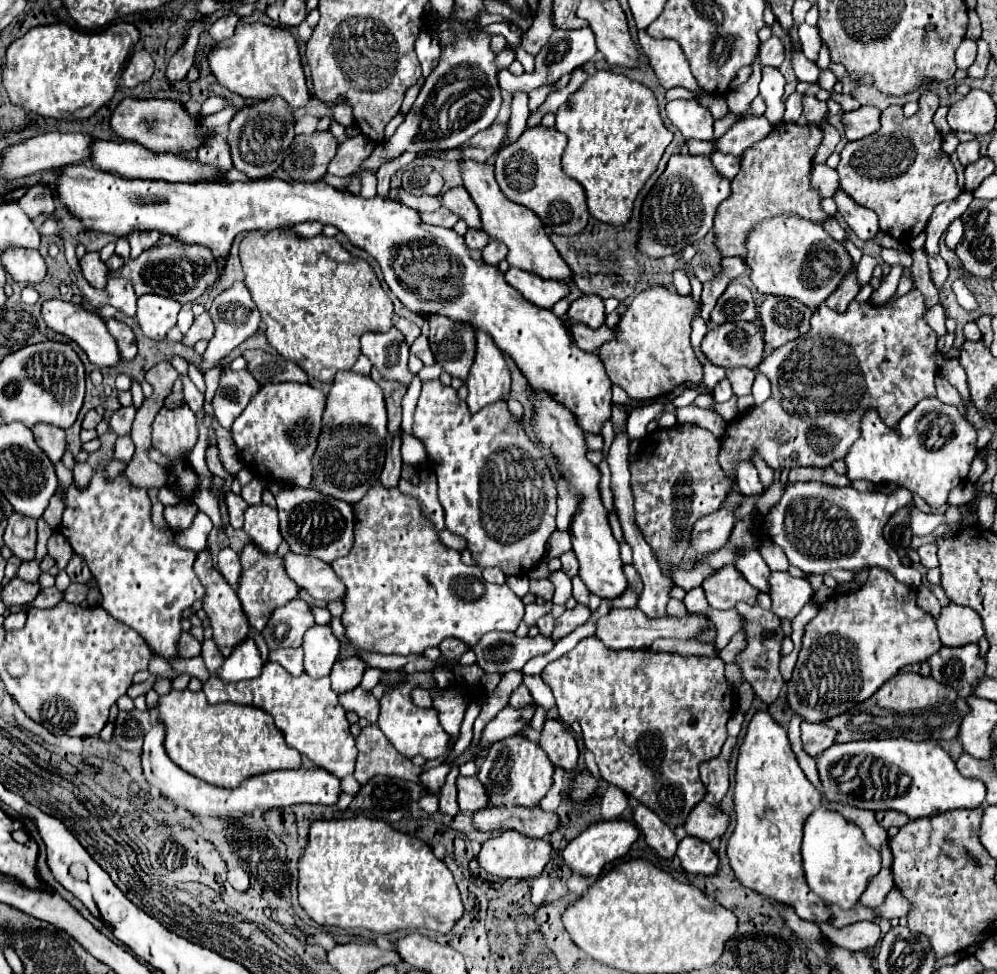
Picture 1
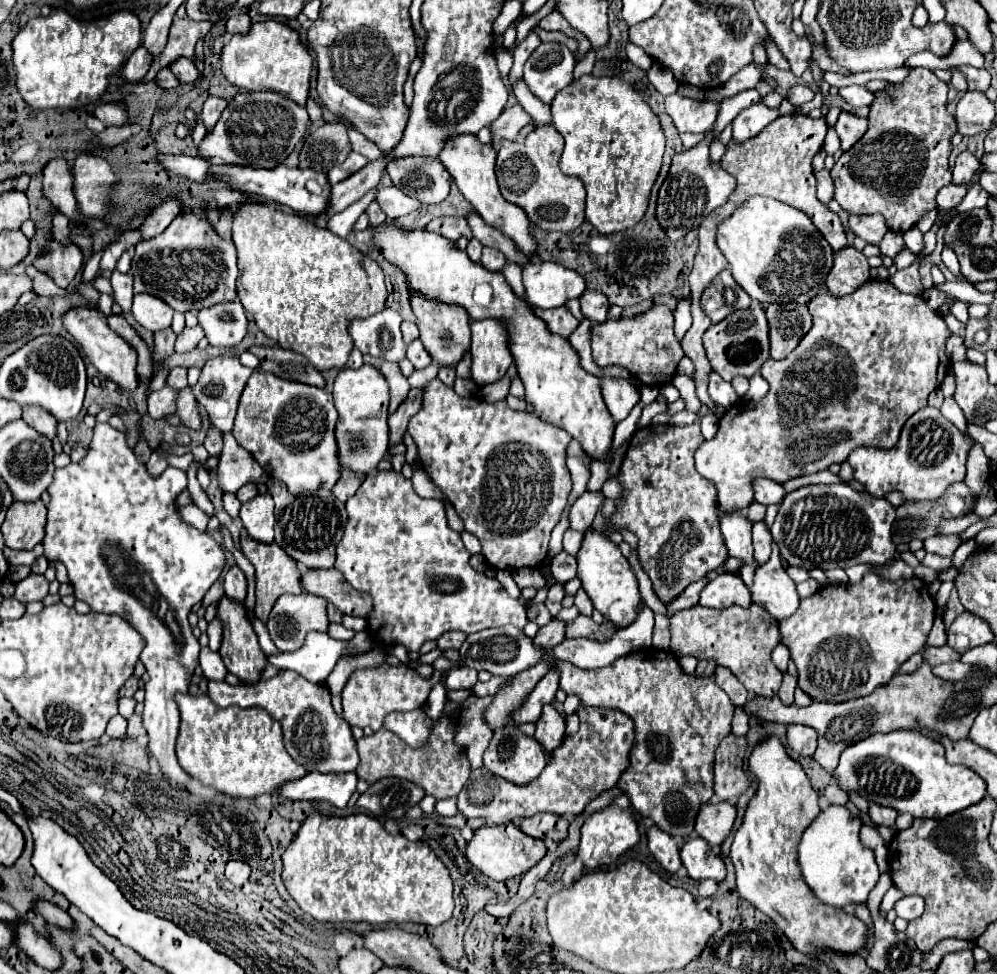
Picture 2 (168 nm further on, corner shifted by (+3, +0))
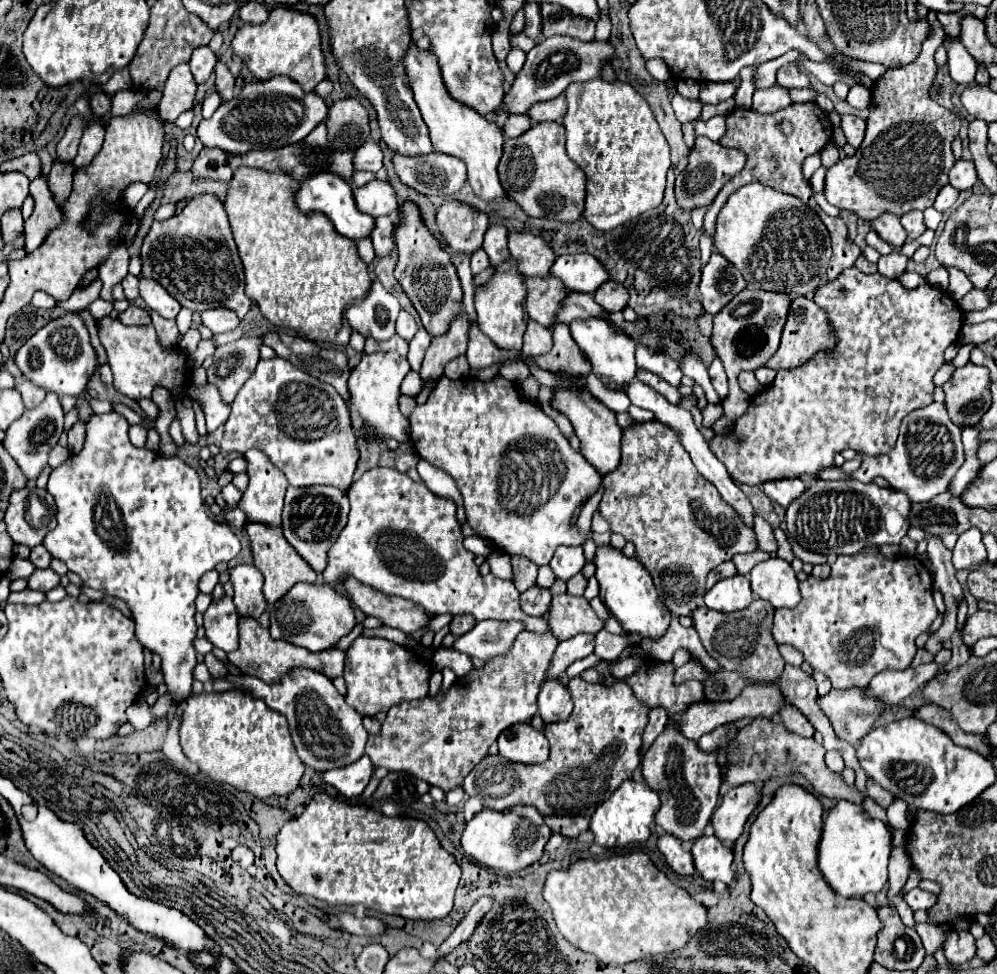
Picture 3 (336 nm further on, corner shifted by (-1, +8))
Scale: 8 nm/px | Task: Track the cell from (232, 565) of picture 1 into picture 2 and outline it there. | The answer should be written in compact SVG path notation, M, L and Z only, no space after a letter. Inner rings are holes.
M232 567L226 577L224 577L224 591L226 591L226 597L232 599L232 601L238 601L242 603L246 599L246 591L248 591L248 581L244 577L244 573L240 571L240 567Z

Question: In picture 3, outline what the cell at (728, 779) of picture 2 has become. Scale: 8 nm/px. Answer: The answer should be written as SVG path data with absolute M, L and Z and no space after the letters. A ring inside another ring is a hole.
M752 719L740 733L726 745L728 751L728 763L724 773L724 783L728 787L738 787L744 783L760 785L768 781L770 777L780 777L790 771L804 773L804 777L812 783L812 787L830 799L848 799L854 803L862 803L862 793L858 789L850 789L844 785L840 773L832 773L824 763L824 747L816 743L814 739L804 739L798 735L792 735L786 731L786 727L780 723L780 719Z

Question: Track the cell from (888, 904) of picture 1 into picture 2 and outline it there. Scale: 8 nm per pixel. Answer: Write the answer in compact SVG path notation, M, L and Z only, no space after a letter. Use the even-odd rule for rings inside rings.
M908 895L908 897L900 899L896 903L896 913L898 913L898 917L902 917L906 921L918 919L924 913L924 899L920 895Z

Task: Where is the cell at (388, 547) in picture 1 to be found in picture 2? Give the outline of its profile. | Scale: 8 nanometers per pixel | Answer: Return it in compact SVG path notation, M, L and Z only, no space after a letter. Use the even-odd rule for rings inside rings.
M380 471L368 475L356 495L346 501L346 511L348 523L344 537L336 545L334 567L356 591L372 595L374 611L368 617L368 633L376 643L388 649L402 643L410 651L420 651L424 641L438 639L446 631L464 631L470 635L502 625L516 625L522 629L528 623L524 605L518 599L512 599L498 579L490 579L468 565L470 553L466 551L460 533L448 527L444 503L418 497L412 483L400 473Z

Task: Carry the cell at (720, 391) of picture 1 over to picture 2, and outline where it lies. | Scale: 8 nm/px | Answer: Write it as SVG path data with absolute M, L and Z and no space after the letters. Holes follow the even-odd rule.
M710 373L710 377L708 377L708 395L710 395L710 399L714 401L714 403L718 403L718 405L722 405L722 407L732 407L736 401L738 401L738 397L736 397L736 393L734 393L734 389L732 389L732 385L728 383L728 381L724 381L718 373Z

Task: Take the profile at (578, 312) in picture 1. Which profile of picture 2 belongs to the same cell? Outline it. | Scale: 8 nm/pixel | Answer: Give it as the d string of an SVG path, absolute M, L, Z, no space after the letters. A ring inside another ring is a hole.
M586 291L580 297L582 303L582 315L590 321L606 321L608 319L608 309L610 303L606 299L606 295L602 295L600 291Z

